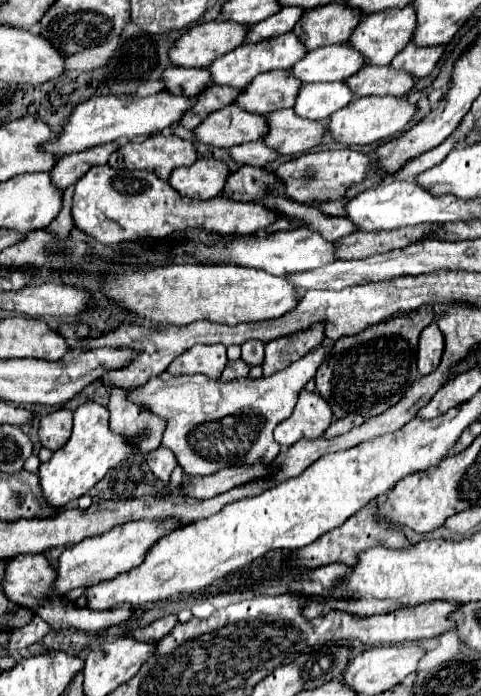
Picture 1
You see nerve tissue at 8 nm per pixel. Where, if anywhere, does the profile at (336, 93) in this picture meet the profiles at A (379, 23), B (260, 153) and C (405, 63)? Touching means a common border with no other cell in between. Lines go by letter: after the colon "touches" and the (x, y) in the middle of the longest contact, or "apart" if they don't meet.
A: apart
B: apart
C: apart

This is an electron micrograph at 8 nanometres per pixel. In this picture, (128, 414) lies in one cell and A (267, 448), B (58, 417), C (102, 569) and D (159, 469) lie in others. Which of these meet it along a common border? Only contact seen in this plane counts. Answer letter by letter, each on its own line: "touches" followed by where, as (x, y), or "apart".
A: touches (152, 413)
B: apart
C: apart
D: touches (153, 449)

